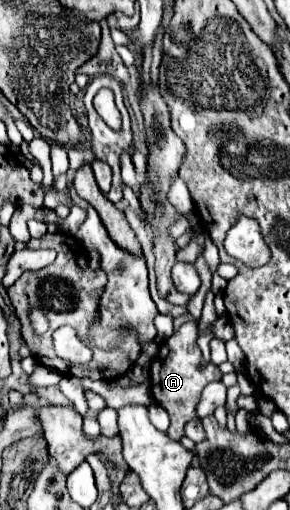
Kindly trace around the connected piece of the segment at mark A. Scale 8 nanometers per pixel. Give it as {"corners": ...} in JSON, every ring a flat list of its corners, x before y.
{"corners":[[188,321,184,323,176,333,172,333,164,345,168,349,168,355,166,357,158,357,152,361,150,365,150,391,152,391,152,397,158,405,162,405,168,415,170,415,170,429,168,429,168,437,178,441,182,435,184,435,184,425,196,417,194,409,196,409,196,403,198,403,198,397,200,397,200,391,212,383,212,381,218,381,220,379,220,369,216,365,206,365,204,369,200,367,202,363,202,353,200,353,200,347,196,343,196,337,198,337,198,325,196,321]]}

